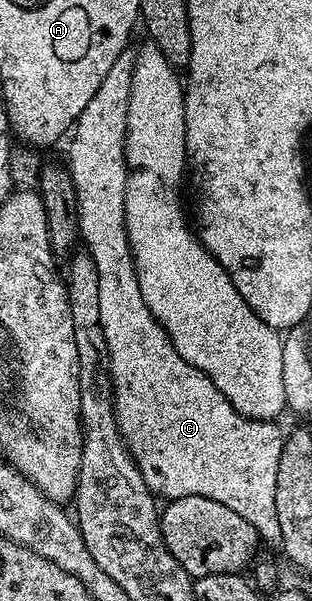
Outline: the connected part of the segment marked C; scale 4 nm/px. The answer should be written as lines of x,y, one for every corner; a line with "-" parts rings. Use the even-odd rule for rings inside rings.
126,48
111,65
94,99
86,103
86,111
82,111
70,130
72,142
68,145
66,158
78,199
80,237
83,244
84,241
88,244
85,246
94,259
94,267
98,267
98,315
102,335
106,339
106,368
112,378
112,400
118,431
146,487
157,498
182,499
186,495
202,495
206,499
214,499
214,503
226,503
230,511
238,511
246,523
256,528
265,546
280,547
282,531
278,524
278,511
274,507
274,483
278,479
278,459
282,459
285,430
280,430
272,419
243,417
205,373
186,363
186,359
174,351
174,343
170,343
158,319
150,315
150,307
146,307
146,299
142,299
142,291
138,287
124,214
128,194
128,164
124,158
126,113
136,55
135,48

